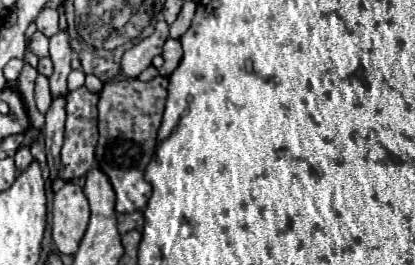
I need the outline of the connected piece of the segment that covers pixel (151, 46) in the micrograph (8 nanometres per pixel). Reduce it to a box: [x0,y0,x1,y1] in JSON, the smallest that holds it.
[122,19,169,78]

